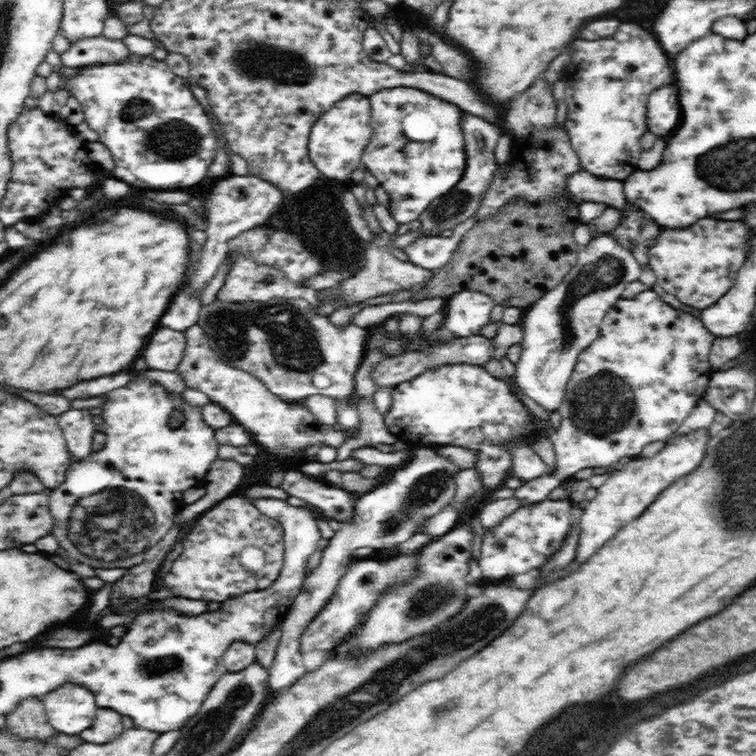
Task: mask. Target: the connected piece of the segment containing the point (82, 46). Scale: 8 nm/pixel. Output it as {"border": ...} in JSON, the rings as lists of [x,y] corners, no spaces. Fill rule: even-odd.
{"border":[[[100,35],[83,38],[70,43],[69,49],[64,51],[60,55],[60,58],[65,66],[79,69],[85,66],[92,66],[93,64],[119,63],[122,62],[130,53],[130,49],[128,49],[123,39],[111,40]]]}

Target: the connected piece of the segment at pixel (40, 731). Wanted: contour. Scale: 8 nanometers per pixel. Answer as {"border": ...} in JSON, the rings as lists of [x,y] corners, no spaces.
{"border":[[[24,699],[11,714],[5,716],[7,728],[22,739],[48,742],[57,731],[48,722],[42,700]]]}

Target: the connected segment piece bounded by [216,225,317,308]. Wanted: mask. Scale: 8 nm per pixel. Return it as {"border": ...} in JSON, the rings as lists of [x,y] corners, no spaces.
{"border":[[[266,225],[254,226],[250,230],[240,232],[236,238],[228,242],[228,257],[233,260],[233,265],[223,287],[219,290],[216,299],[234,303],[263,303],[271,298],[302,298],[311,304],[312,308],[317,306],[316,291],[306,286],[296,286],[285,274],[273,266],[258,264],[253,256],[267,243]]]}

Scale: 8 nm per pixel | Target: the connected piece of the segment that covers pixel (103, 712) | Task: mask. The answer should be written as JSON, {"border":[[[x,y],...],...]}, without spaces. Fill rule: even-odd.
{"border":[[[99,708],[90,728],[80,734],[86,743],[106,744],[114,740],[122,731],[122,715],[112,709]]]}

